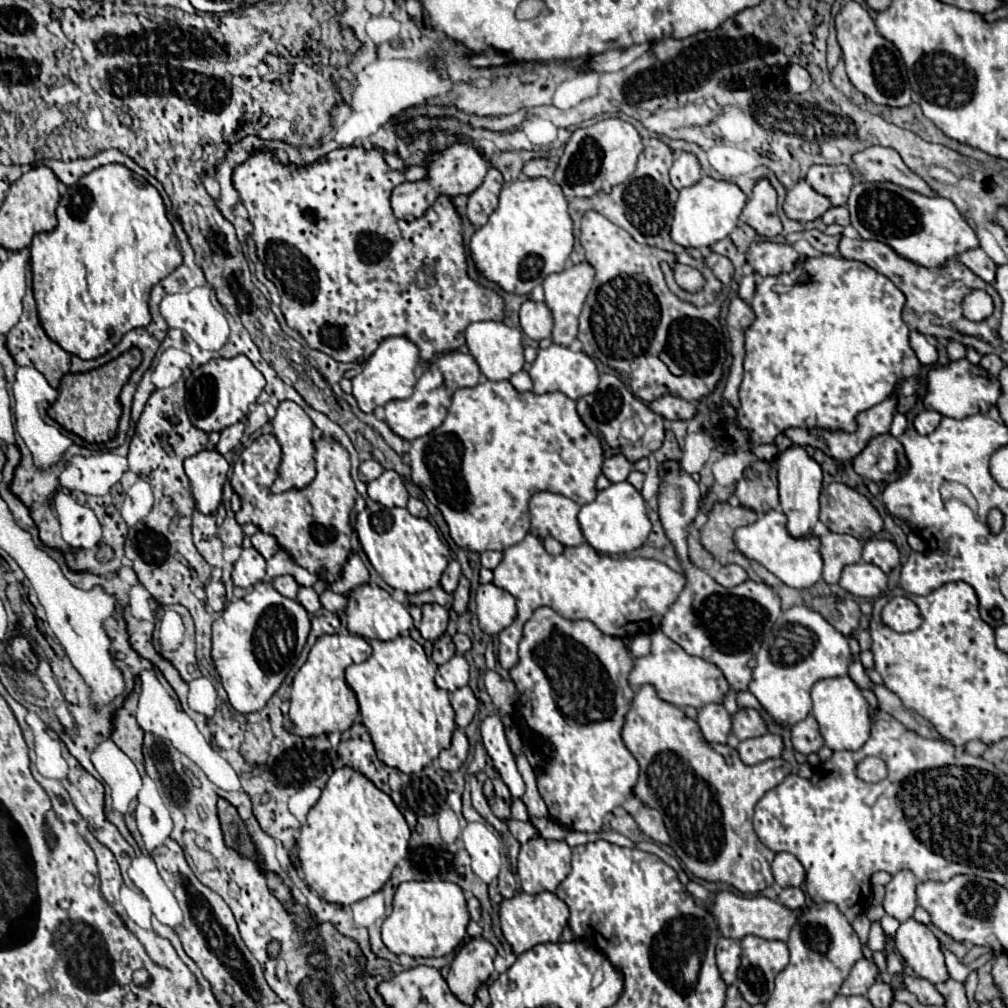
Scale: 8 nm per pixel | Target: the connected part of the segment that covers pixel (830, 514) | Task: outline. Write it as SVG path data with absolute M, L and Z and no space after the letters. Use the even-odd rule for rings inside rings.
M830 483L826 487L820 521L832 533L848 533L856 539L876 537L884 529L882 517L872 507L872 503L842 483ZM828 499L832 499L834 505L830 505Z

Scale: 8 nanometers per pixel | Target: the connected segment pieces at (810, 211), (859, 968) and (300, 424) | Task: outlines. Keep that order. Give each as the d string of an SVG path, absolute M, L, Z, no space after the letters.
M798 181L786 195L784 213L800 223L814 221L822 217L826 209L830 209L830 201L824 195L818 195L806 181Z
M860 959L852 967L846 981L842 983L840 993L842 995L864 995L868 991L868 987L876 981L876 971L878 971L878 967L872 961Z
M282 401L274 421L270 421L274 427L274 437L278 439L280 447L282 447L282 461L278 467L278 477L272 483L272 491L274 493L284 493L290 489L306 489L314 477L316 477L316 459L314 459L314 439L312 439L312 431L314 431L314 423L312 419L302 411L302 407L298 407L292 401Z

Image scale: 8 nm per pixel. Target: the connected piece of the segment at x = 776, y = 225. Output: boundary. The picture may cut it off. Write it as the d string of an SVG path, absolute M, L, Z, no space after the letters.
M758 181L752 197L744 207L748 225L756 229L760 237L774 239L782 233L780 217L776 215L776 191L768 181Z

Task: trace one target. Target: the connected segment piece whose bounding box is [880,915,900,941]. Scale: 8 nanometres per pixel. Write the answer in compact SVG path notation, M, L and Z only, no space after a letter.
M886 915L886 917L882 917L880 925L882 925L882 929L886 931L886 935L888 935L888 937L894 941L894 937L896 937L896 931L898 931L898 927L900 927L900 923L898 923L894 917Z

